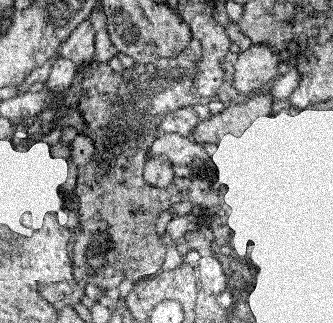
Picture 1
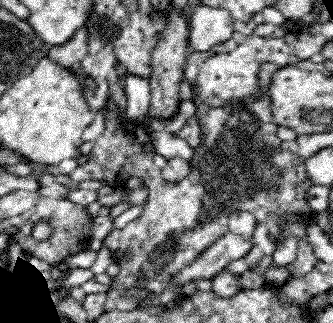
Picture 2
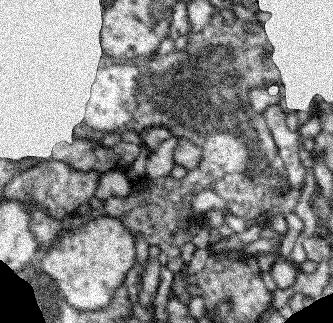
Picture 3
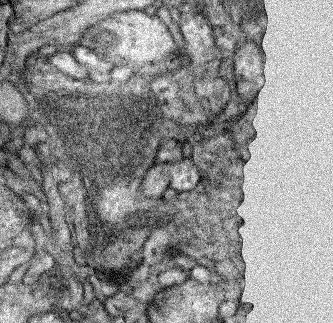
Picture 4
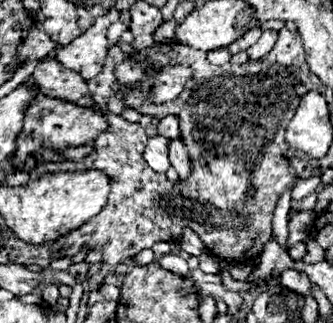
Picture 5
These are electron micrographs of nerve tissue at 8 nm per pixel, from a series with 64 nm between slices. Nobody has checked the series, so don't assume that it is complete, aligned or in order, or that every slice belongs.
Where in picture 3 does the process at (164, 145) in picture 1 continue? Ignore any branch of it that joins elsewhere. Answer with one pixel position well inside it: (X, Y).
(160, 163)

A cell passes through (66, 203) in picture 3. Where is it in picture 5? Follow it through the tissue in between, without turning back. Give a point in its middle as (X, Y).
(55, 123)

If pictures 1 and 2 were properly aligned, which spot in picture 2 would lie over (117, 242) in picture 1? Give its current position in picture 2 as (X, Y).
(147, 248)

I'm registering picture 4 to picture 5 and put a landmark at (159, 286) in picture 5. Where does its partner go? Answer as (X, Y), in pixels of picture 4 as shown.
(184, 301)

